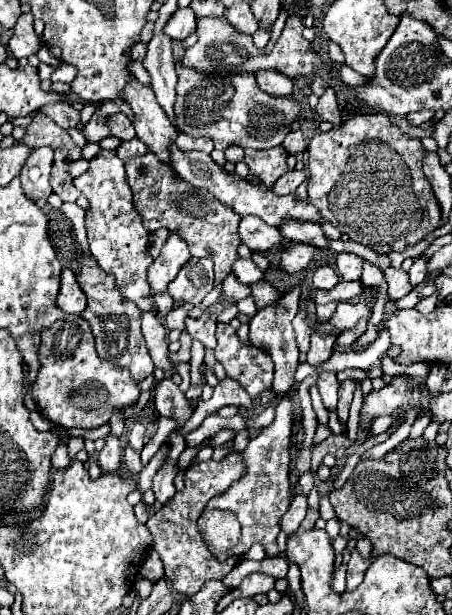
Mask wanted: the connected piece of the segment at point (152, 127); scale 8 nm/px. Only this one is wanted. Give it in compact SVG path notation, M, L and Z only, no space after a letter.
M127 82L125 90L121 90L121 98L133 110L133 126L137 130L137 138L145 142L145 146L167 166L171 166L169 144L177 138L177 130L167 118L165 110L159 106L151 86L141 82Z

